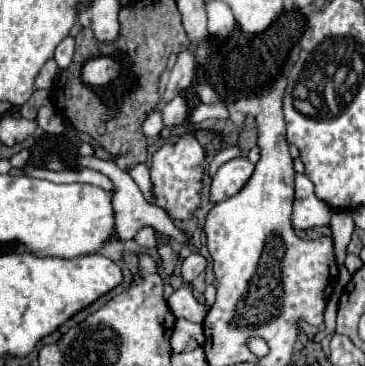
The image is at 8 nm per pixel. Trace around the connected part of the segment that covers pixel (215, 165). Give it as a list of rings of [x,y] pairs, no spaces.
[[[232,146],[232,148],[226,148],[226,150],[218,152],[218,154],[212,158],[210,166],[208,166],[208,176],[212,178],[212,176],[216,174],[216,170],[218,170],[218,168],[220,168],[224,162],[228,162],[232,156],[240,156],[240,150],[238,150],[236,146]]]

